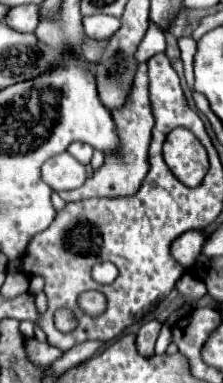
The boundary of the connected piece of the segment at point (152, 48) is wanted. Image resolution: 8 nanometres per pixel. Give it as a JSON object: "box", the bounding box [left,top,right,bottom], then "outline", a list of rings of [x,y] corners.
{"box":[136,23,166,63],"outline":[[[150,23],[150,29],[148,29],[146,37],[142,39],[138,51],[136,51],[136,59],[138,59],[138,63],[142,63],[142,61],[148,61],[152,55],[156,55],[160,51],[166,51],[164,33],[156,31],[156,27],[152,27],[152,23]]]}

